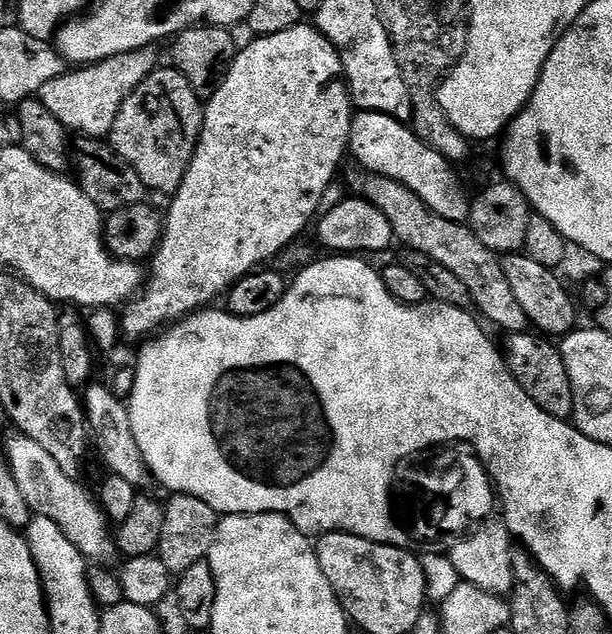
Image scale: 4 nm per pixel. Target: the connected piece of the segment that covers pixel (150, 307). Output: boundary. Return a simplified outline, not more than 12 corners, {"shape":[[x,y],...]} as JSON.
{"shape":[[312,24],[208,98],[137,321],[176,323],[310,228],[355,106]]}

